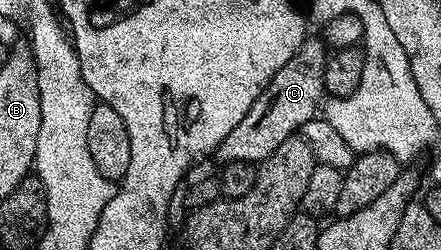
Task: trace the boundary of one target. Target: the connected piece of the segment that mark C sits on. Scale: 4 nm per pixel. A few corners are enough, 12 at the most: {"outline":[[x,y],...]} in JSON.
{"outline":[[306,37],[218,163],[260,164],[318,117],[330,51]]}

